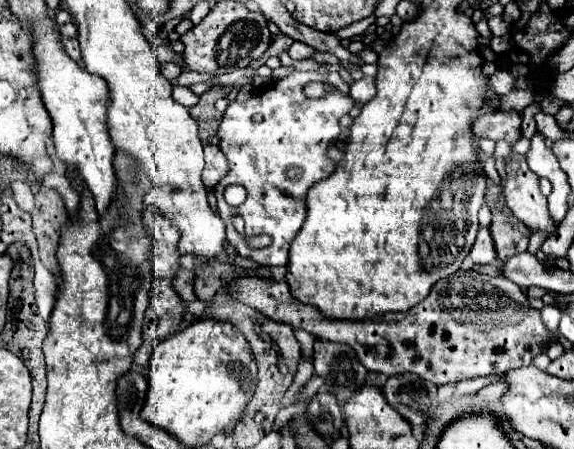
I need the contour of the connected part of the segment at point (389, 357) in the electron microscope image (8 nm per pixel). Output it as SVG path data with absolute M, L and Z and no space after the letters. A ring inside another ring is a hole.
M458 270L450 278L436 282L428 298L418 306L412 306L406 314L384 314L362 320L324 316L318 308L296 300L290 294L286 280L240 276L238 286L236 278L232 280L228 294L276 322L304 328L310 334L332 342L348 342L356 348L360 362L370 372L386 376L414 372L438 386L528 366L540 352L542 342L550 336L540 320L540 312L530 306L528 296L520 286L508 282L508 278L486 276L474 270Z

